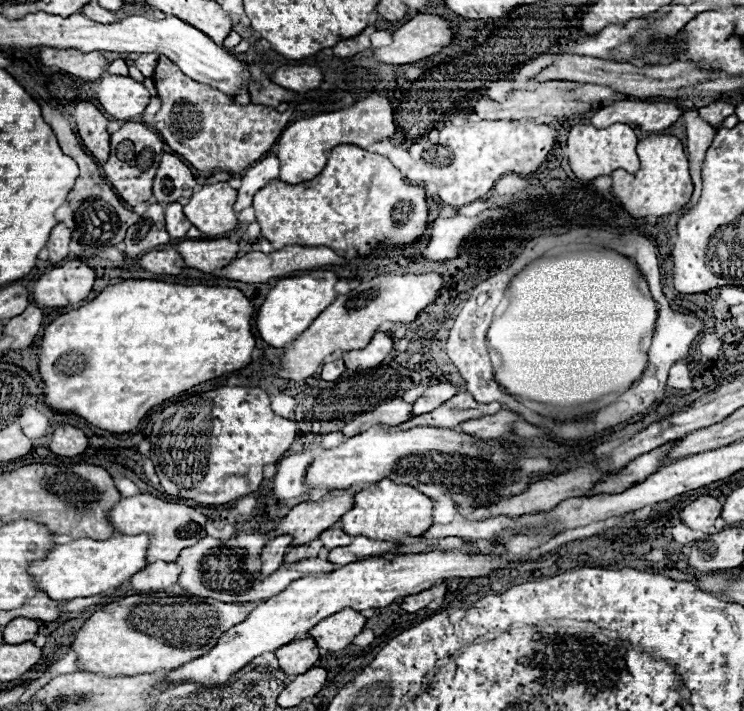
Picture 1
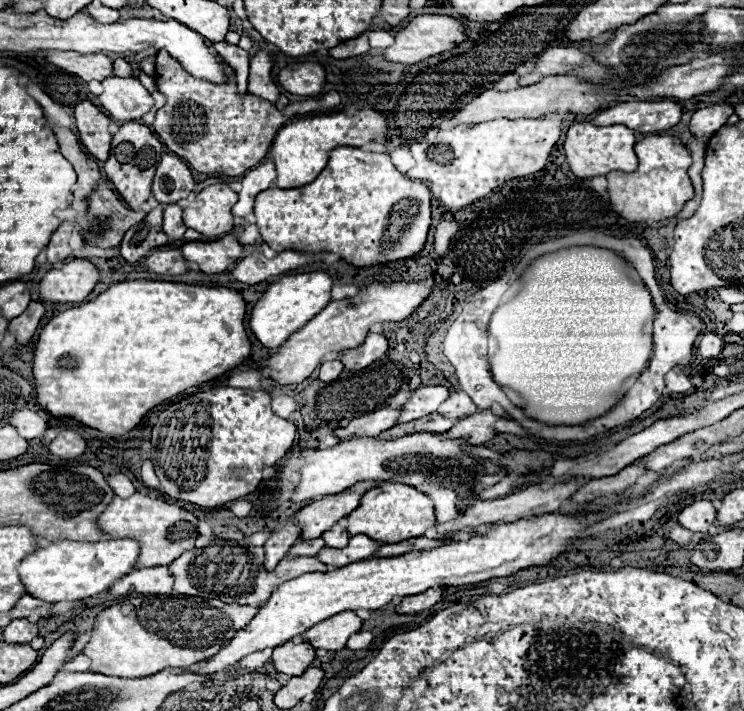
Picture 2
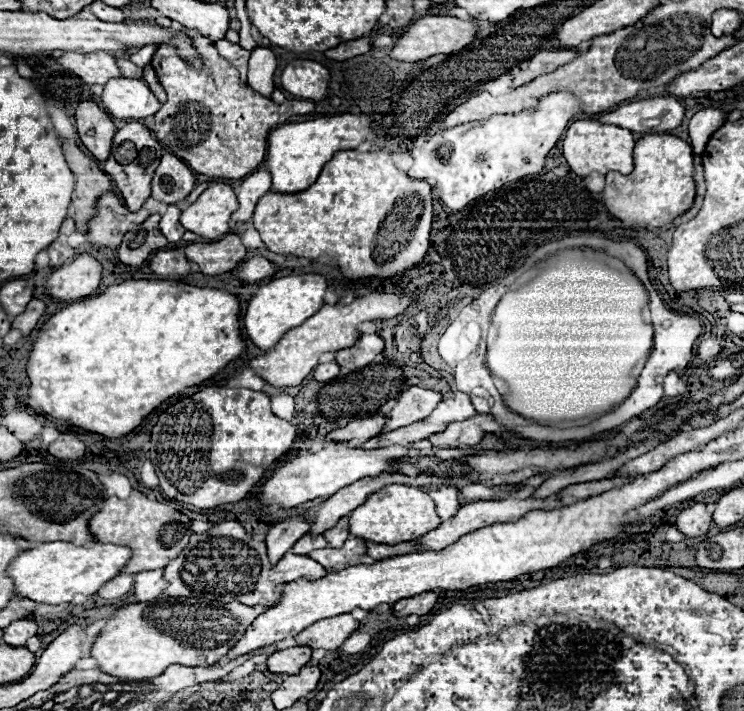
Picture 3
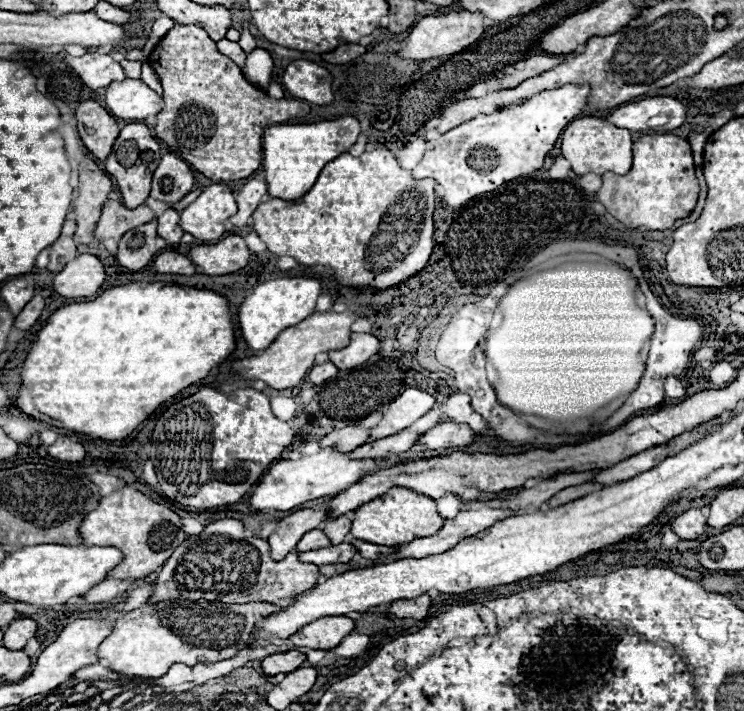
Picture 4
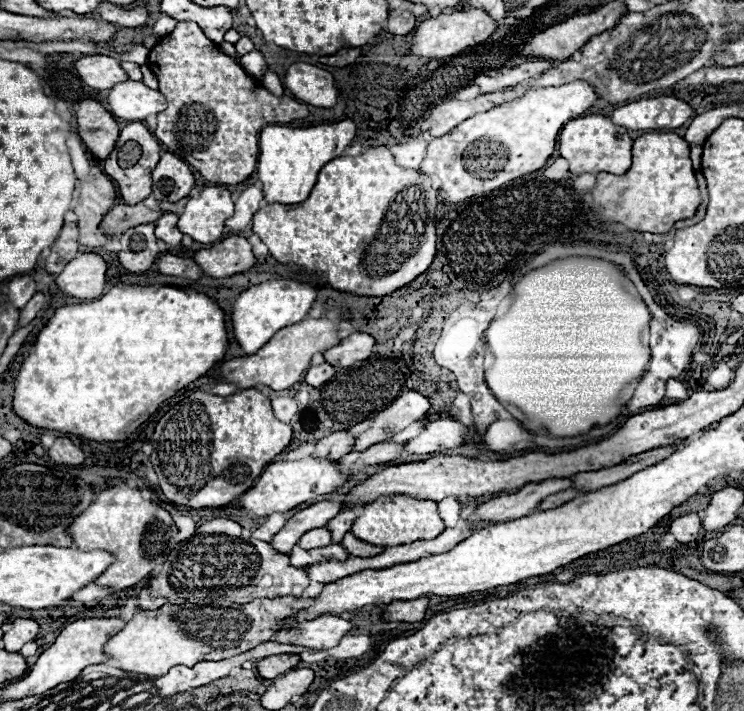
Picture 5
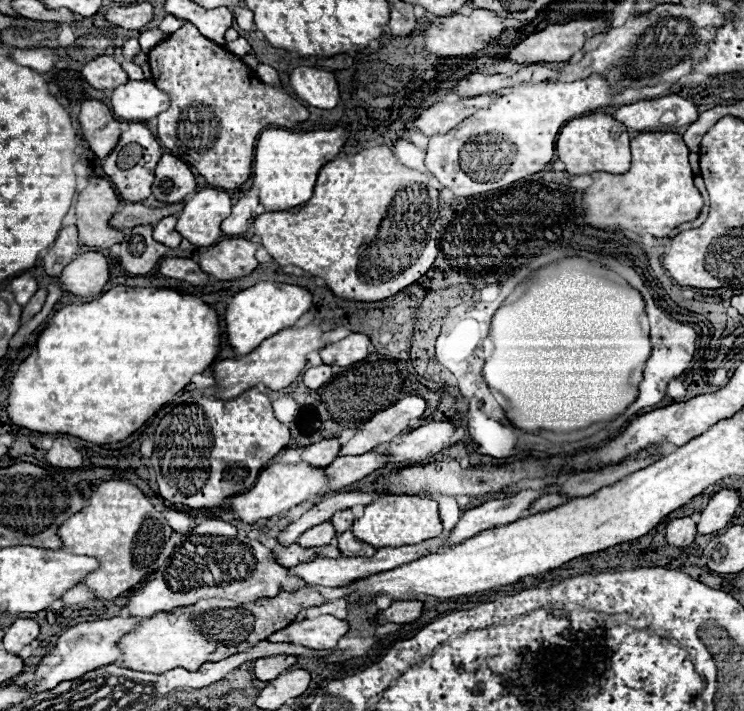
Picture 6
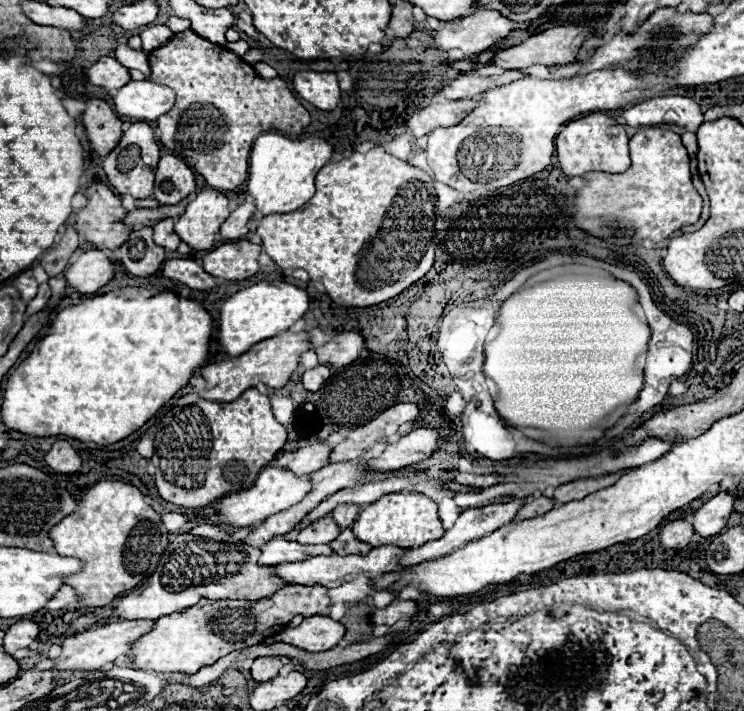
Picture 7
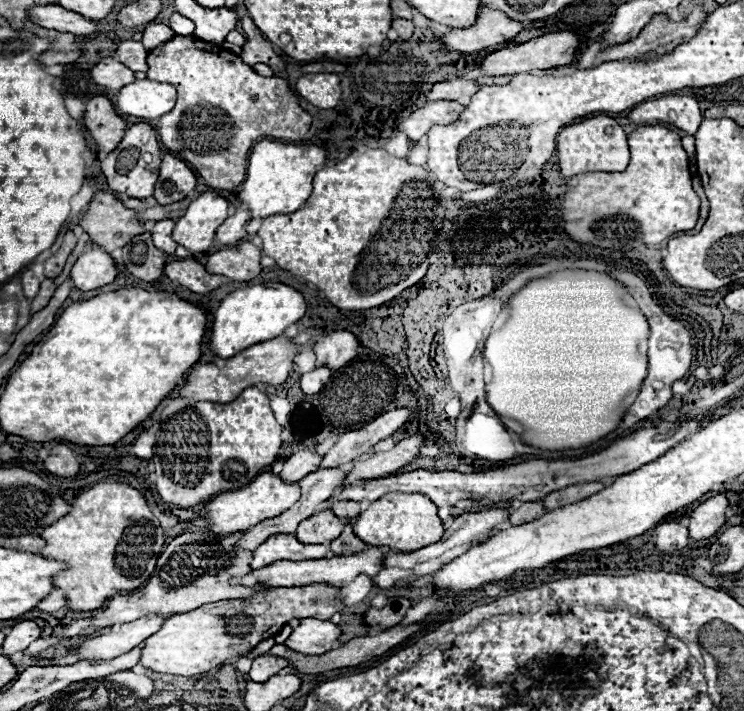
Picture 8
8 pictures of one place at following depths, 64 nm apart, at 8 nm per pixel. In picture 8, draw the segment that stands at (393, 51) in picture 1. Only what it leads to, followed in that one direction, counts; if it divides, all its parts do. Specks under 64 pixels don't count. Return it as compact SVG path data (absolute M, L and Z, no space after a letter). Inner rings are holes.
M484 10L470 28L452 28L448 34L442 36L442 42L450 50L474 54L488 46L514 38L522 28L522 22L508 18L498 10Z

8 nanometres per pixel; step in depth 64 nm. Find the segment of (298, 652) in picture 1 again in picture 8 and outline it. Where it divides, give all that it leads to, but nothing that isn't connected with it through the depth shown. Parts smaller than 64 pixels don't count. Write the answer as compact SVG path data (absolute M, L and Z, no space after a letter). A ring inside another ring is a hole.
M258 656L252 664L252 670L248 672L252 682L264 682L270 676L278 674L284 666L288 666L288 660L280 658L280 656Z

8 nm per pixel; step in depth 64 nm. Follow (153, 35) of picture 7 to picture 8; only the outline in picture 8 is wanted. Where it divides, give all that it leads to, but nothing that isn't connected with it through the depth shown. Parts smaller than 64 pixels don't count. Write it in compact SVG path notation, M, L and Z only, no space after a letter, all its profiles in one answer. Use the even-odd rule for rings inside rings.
M150 24L146 30L144 30L144 48L146 50L152 50L164 42L168 42L172 38L172 28L164 26L164 24Z

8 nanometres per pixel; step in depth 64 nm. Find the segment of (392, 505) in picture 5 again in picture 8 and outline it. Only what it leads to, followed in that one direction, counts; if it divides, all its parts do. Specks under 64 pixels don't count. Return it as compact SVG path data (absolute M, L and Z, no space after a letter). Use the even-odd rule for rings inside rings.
M386 494L372 502L354 522L354 534L370 546L388 546L400 552L414 552L426 544L434 544L444 534L436 506L422 494Z

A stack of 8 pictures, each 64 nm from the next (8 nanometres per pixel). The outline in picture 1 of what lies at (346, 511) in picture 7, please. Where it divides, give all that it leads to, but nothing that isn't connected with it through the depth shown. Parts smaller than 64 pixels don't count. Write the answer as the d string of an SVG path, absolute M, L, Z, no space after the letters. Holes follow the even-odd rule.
M330 528L328 532L322 532L322 534L320 534L320 540L322 540L322 544L324 544L326 550L352 544L352 536L348 536L348 534L342 532L342 530L332 530L332 528Z

